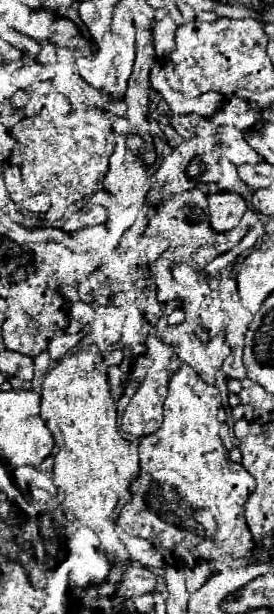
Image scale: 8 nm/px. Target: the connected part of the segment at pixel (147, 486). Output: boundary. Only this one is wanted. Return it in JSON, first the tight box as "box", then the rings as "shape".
{"box":[117,368,255,572],"shape":[[[179,368],[179,374],[175,374],[175,378],[171,378],[171,386],[167,386],[167,398],[165,398],[165,404],[163,404],[163,424],[153,434],[137,438],[139,440],[139,448],[141,448],[141,452],[139,452],[141,470],[139,470],[139,478],[135,478],[135,482],[131,482],[131,502],[127,502],[127,506],[123,506],[123,510],[119,512],[117,524],[119,524],[119,530],[153,542],[153,546],[159,550],[159,554],[163,556],[163,560],[169,566],[185,568],[185,560],[191,558],[203,572],[205,572],[205,564],[209,564],[213,570],[237,568],[237,566],[241,566],[245,562],[245,552],[253,546],[253,536],[251,536],[251,532],[249,532],[249,528],[247,528],[247,524],[243,520],[243,504],[245,504],[245,498],[255,490],[255,478],[243,466],[233,464],[229,454],[227,454],[227,450],[223,448],[223,442],[219,438],[219,420],[217,420],[219,406],[221,406],[221,400],[219,400],[219,392],[217,392],[215,386],[205,384],[195,370]]]}

